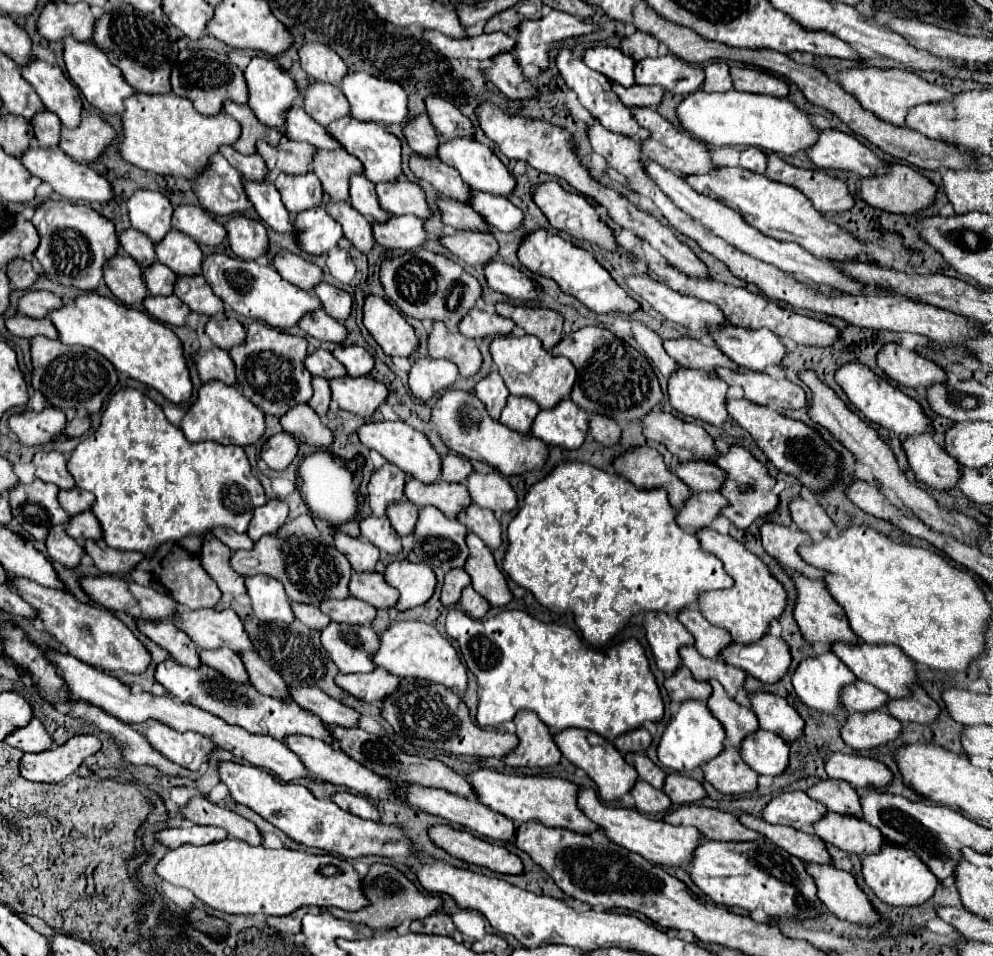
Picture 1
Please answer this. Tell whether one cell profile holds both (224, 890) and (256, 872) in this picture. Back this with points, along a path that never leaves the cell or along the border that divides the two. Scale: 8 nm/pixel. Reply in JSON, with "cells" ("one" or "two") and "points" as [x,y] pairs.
{"cells":"one","points":[[227,881]]}

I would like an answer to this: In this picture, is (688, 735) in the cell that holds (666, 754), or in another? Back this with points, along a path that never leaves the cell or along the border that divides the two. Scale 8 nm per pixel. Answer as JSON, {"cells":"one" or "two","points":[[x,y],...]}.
{"cells":"one","points":[[676,746]]}

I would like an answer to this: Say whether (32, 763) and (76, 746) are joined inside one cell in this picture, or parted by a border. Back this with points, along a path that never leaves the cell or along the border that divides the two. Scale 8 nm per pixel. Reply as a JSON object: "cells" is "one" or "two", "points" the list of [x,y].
{"cells":"one","points":[[54,757]]}

